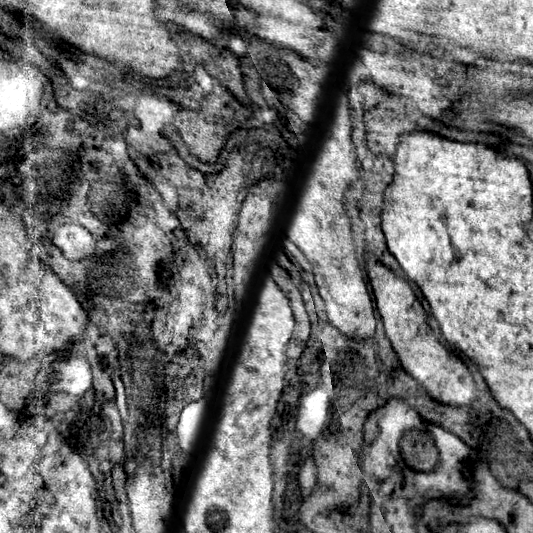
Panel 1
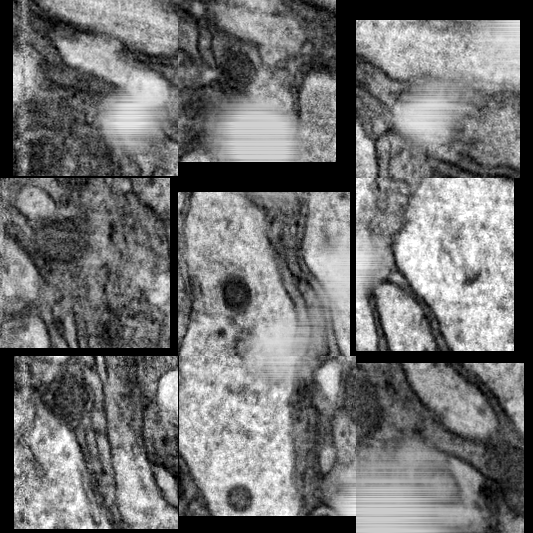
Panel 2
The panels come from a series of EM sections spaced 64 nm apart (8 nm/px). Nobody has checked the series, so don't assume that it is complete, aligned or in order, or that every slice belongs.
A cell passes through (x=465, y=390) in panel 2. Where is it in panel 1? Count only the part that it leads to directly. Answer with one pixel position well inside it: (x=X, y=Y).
(x=406, y=324)

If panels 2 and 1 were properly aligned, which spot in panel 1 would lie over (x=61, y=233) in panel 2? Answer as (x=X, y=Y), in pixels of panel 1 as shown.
(x=101, y=267)

